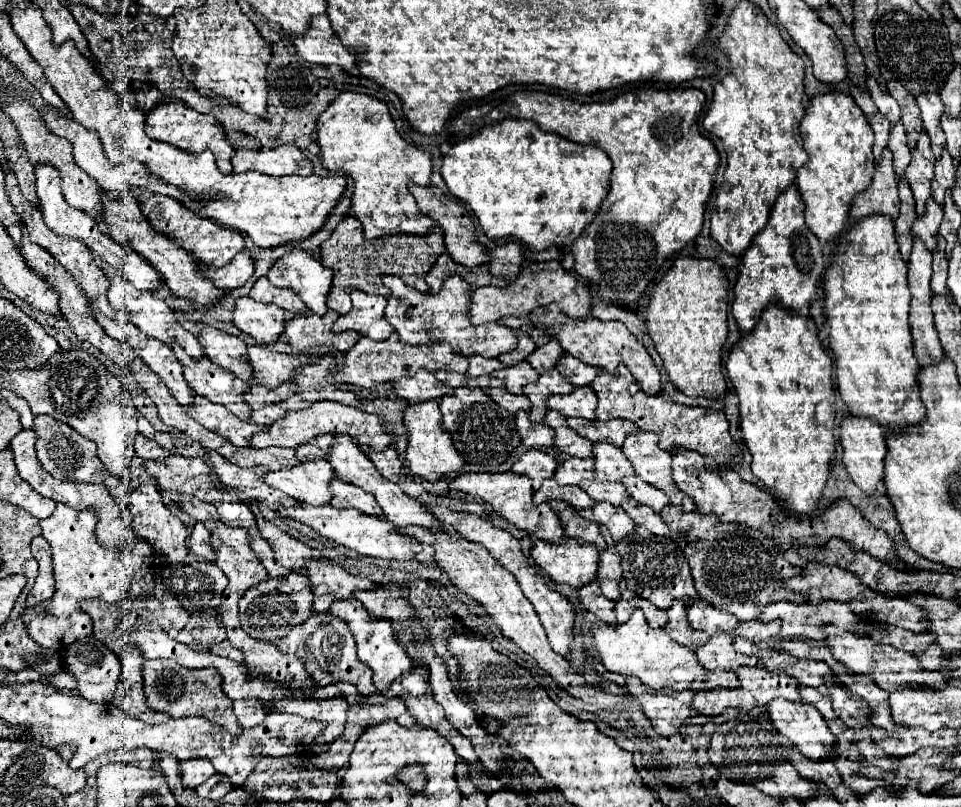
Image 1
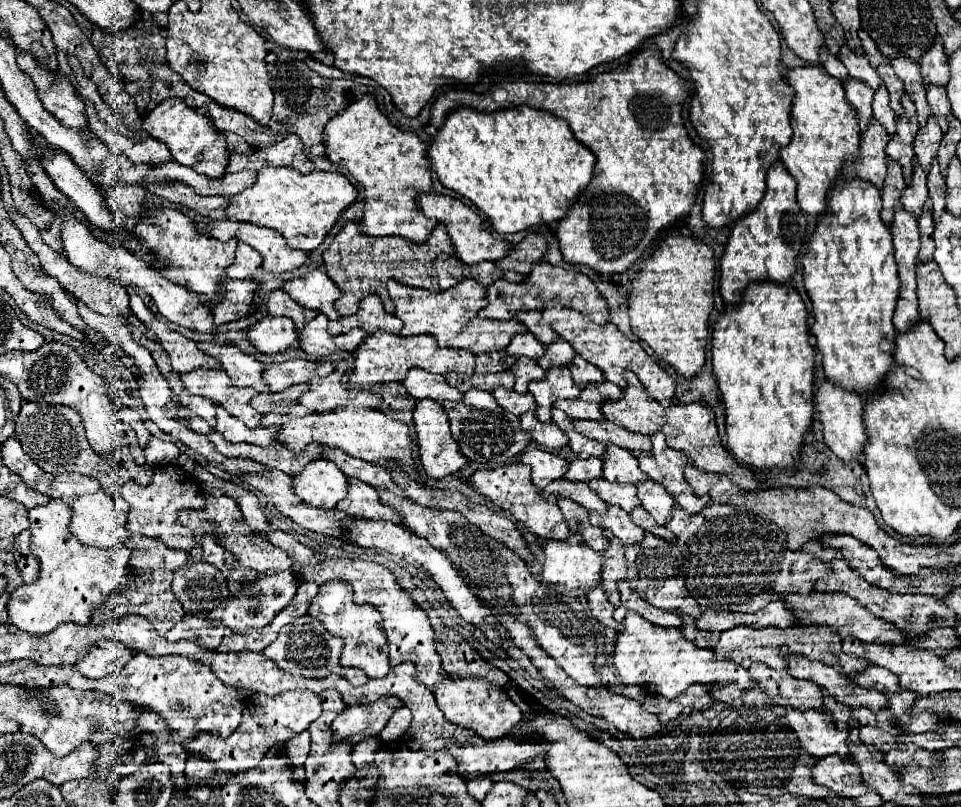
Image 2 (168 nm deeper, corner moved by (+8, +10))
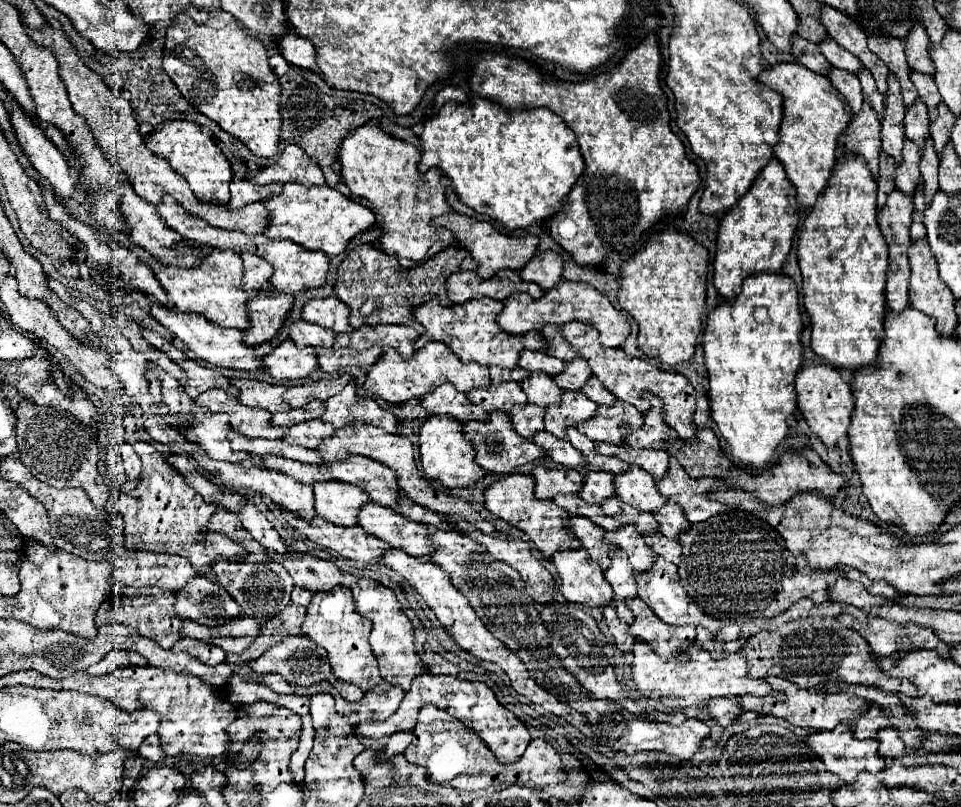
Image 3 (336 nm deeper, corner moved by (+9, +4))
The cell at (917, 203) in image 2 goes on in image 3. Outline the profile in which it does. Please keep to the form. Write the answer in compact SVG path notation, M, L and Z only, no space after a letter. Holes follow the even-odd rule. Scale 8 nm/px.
M905 139L905 147L903 147L903 165L897 167L897 177L895 177L895 185L901 193L913 197L915 189L919 185L921 173L919 173L919 161L921 155L915 149L915 145L911 145L909 139Z

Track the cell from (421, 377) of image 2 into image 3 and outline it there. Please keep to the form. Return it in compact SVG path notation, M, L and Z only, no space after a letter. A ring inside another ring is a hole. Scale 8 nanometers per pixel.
M439 385L425 393L419 403L429 411L437 415L451 415L457 417L459 421L471 421L471 419L483 419L487 417L485 409L479 409L473 405L465 393L459 393L453 385Z

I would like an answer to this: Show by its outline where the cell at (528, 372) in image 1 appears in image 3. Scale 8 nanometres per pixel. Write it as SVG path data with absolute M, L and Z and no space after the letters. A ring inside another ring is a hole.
M531 373L525 381L521 381L521 389L527 395L527 401L533 405L547 407L549 403L559 403L561 389L547 373Z

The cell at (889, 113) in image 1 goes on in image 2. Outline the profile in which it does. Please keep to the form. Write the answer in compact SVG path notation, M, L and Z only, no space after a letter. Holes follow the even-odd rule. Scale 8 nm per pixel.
M842 47L838 59L846 65L850 77L864 81L864 83L870 85L874 91L882 85L882 79L878 77L876 69L868 63L868 59L866 59L864 55L856 55L856 53L852 53L848 47Z

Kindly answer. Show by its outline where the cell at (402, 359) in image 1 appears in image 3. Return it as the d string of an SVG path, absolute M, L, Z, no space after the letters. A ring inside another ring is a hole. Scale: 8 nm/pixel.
M427 343L423 349L417 349L411 359L403 359L395 349L387 349L367 371L367 379L363 383L363 391L381 397L387 403L399 405L409 399L419 399L427 389L435 385L451 383L461 393L467 389L481 389L491 385L489 369L479 363L461 363L459 357L443 343Z

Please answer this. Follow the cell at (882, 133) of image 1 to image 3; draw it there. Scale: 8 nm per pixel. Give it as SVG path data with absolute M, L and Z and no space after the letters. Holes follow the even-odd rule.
M833 67L827 77L831 79L833 87L845 97L853 115L857 115L861 111L861 105L863 105L863 89L861 89L861 83L859 83L857 75L851 75L847 71L841 71L841 69Z

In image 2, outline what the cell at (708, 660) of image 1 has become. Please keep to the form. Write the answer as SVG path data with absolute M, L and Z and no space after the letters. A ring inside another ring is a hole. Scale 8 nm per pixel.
M798 623L798 625L792 625L792 627L784 629L776 626L752 629L751 627L740 625L721 632L720 643L714 649L716 659L734 660L744 669L749 669L753 662L765 663L772 669L786 669L788 667L788 659L786 659L784 653L802 655L802 657L806 657L810 661L822 661L822 663L832 665L832 667L841 665L844 667L845 676L848 676L851 672L862 672L870 665L864 659L844 653L842 651L842 637L836 631L832 631L828 625L800 625Z

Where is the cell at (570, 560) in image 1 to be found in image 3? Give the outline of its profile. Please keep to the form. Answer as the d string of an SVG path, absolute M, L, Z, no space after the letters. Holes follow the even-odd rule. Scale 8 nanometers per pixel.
M585 549L557 551L551 557L551 563L555 565L561 579L559 591L567 601L603 607L613 599L609 581L605 579L601 567L591 561Z

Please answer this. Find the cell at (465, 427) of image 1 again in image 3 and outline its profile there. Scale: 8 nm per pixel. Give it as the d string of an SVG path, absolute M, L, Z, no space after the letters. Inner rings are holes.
M493 411L487 421L465 421L463 433L475 449L477 465L483 467L485 471L491 471L491 473L513 473L515 467L531 463L531 461L539 459L541 455L545 455L545 451L541 447L537 447L533 441L519 437L519 433L515 433L515 429L507 421L505 413Z

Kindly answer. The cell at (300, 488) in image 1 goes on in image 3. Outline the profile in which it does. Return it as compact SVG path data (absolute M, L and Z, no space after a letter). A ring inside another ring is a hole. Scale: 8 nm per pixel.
M317 481L313 483L315 511L325 521L351 527L357 523L357 509L369 501L367 493L343 481Z

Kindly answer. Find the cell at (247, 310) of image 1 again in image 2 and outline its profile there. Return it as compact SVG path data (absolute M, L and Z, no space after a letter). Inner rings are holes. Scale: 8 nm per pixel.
M264 317L260 323L254 323L246 335L256 351L266 355L278 355L290 347L300 347L298 331L288 317Z

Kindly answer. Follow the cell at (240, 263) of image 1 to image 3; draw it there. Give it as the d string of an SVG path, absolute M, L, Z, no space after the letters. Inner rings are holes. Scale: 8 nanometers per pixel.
M241 253L243 257L243 289L247 293L259 291L269 283L271 265L265 259L259 259L255 253Z

